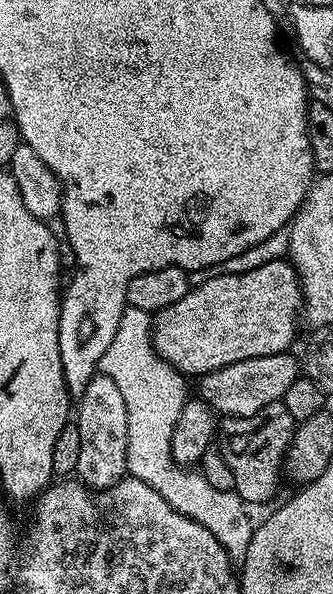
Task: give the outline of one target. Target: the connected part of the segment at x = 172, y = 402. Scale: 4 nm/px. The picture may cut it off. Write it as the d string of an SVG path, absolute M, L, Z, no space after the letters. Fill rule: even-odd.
M128 305L123 309L117 333L109 351L101 355L99 373L117 383L121 396L125 399L128 412L127 473L141 479L153 487L181 515L201 523L208 531L213 531L217 543L230 555L232 562L242 562L249 551L253 532L253 520L247 512L248 506L234 491L217 491L209 487L202 473L184 471L176 466L171 457L173 427L181 415L183 404L189 400L189 393L183 386L184 374L177 372L165 359L157 355L151 344L152 316L140 308Z

